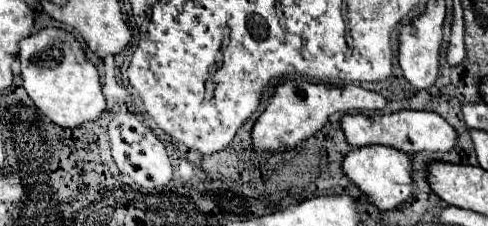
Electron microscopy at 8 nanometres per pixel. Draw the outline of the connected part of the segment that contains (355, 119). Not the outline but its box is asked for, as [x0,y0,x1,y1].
[341,110,457,152]

